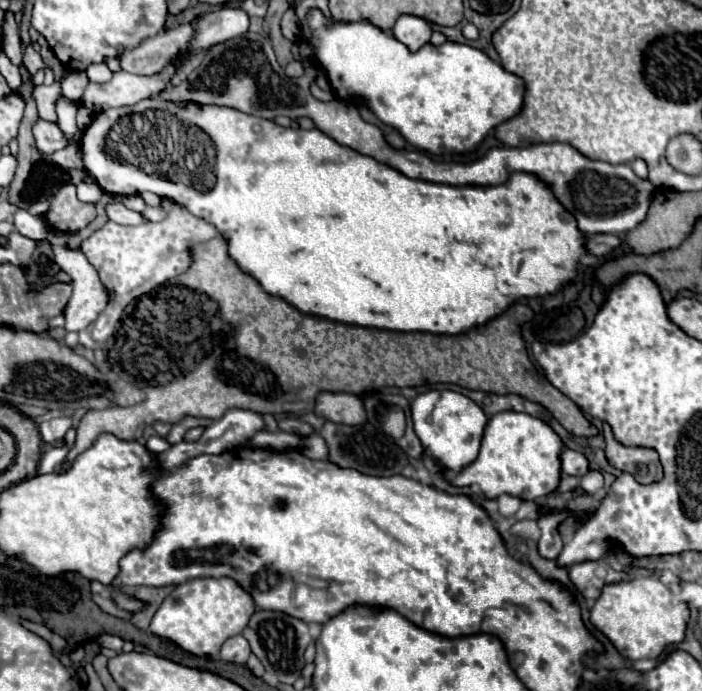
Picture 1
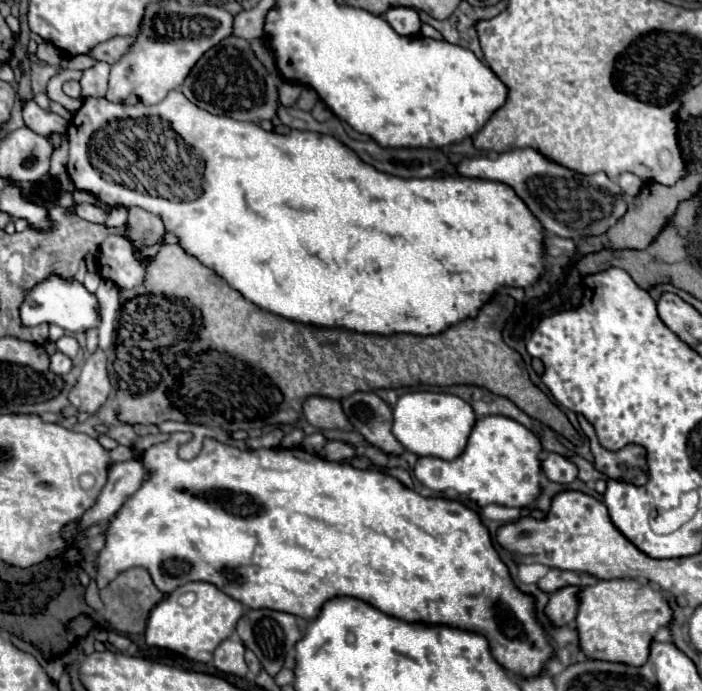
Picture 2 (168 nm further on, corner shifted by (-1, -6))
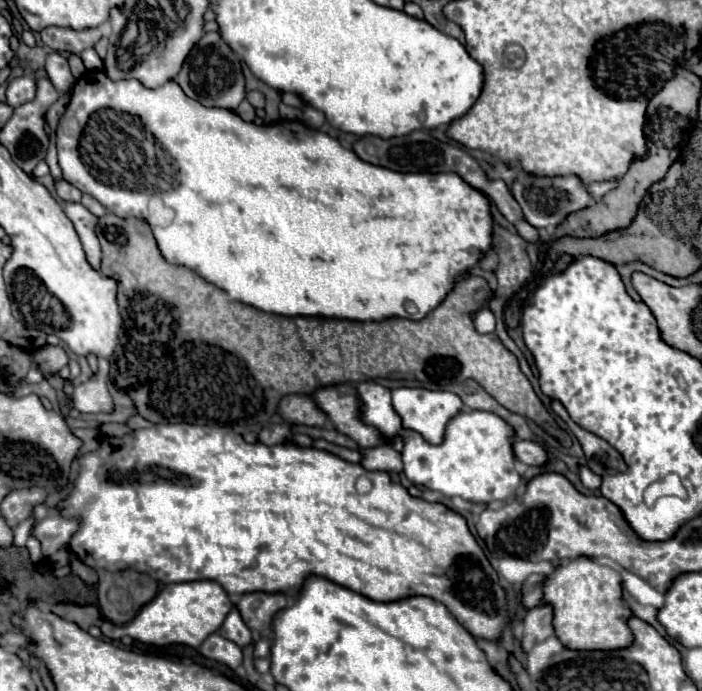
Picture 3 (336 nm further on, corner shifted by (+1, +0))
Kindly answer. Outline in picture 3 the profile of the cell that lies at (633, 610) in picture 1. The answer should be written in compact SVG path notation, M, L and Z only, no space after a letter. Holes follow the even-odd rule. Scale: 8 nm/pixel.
M590 557L564 561L542 583L542 603L554 611L554 631L568 649L622 649L632 641L626 619L632 615L622 601L622 579L612 567L600 565Z

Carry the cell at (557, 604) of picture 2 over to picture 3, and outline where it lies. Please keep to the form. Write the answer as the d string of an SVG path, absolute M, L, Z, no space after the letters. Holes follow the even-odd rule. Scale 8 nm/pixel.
M538 605L530 609L524 617L524 635L522 635L522 651L530 651L534 645L546 641L554 635L552 627L552 607Z

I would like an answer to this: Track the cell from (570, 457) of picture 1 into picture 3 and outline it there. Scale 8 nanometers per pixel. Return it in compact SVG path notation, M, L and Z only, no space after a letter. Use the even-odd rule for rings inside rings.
M514 441L512 443L512 453L518 461L526 463L526 465L544 465L546 463L546 451L534 443L534 441Z

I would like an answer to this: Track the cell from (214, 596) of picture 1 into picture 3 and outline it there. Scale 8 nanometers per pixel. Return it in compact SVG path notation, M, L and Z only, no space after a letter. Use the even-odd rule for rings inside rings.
M192 581L192 583L172 583L166 585L138 615L126 623L126 627L112 625L110 621L104 621L100 625L102 633L110 639L120 639L124 635L130 635L132 639L138 639L142 643L150 645L190 645L190 647L200 647L202 641L214 633L228 611L232 609L232 601L228 599L226 591L214 583L214 581Z

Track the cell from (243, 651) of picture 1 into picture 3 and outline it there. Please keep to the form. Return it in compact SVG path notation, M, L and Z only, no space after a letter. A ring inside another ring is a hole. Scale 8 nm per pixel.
M212 633L202 645L200 645L200 653L212 661L224 663L230 669L236 669L242 663L242 651L236 643L224 639L218 633Z

